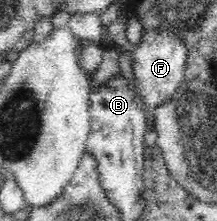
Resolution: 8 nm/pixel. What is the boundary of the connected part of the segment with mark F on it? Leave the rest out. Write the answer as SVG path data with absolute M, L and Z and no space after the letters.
M158 29L144 31L140 43L131 54L135 90L147 109L155 109L169 99L185 78L188 49L180 37Z

